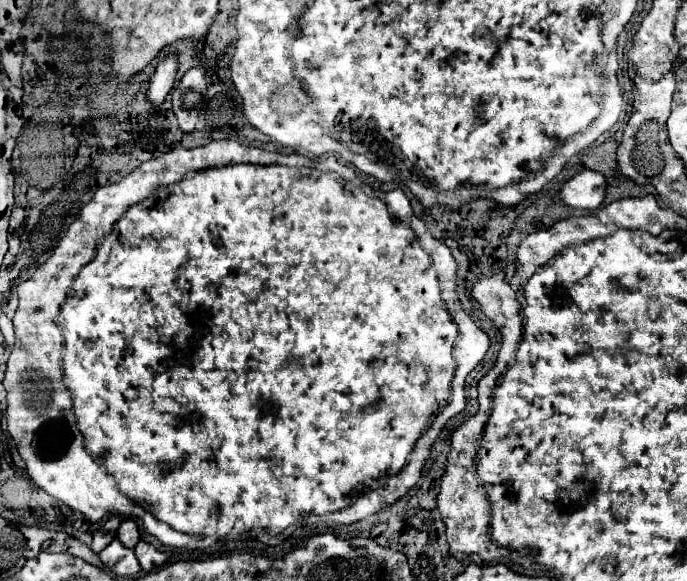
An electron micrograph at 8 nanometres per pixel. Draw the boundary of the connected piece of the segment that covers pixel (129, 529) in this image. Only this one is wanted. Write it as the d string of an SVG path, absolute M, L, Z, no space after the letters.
M125 518L119 526L119 532L117 532L117 538L127 546L127 548L135 548L137 542L139 542L139 528L137 528L137 522L131 520L131 518Z

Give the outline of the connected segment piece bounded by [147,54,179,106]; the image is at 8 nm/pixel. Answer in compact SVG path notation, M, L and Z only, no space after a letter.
M169 54L167 58L163 58L149 82L149 90L147 90L147 98L153 106L159 106L165 96L169 94L169 90L173 88L175 82L175 74L177 74L177 56Z

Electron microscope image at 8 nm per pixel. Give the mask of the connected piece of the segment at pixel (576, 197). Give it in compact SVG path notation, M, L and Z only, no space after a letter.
M581 170L561 186L559 198L571 208L595 210L605 198L605 178L595 170Z

